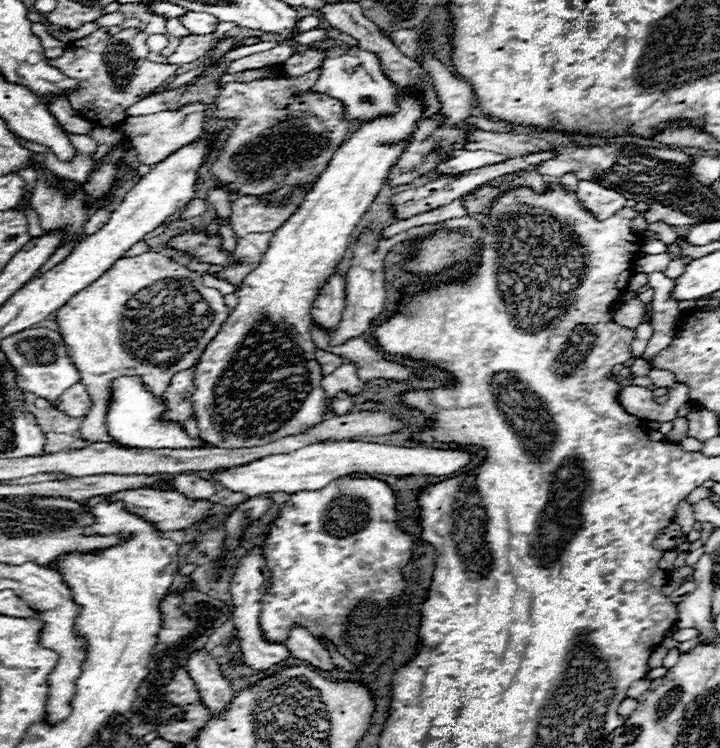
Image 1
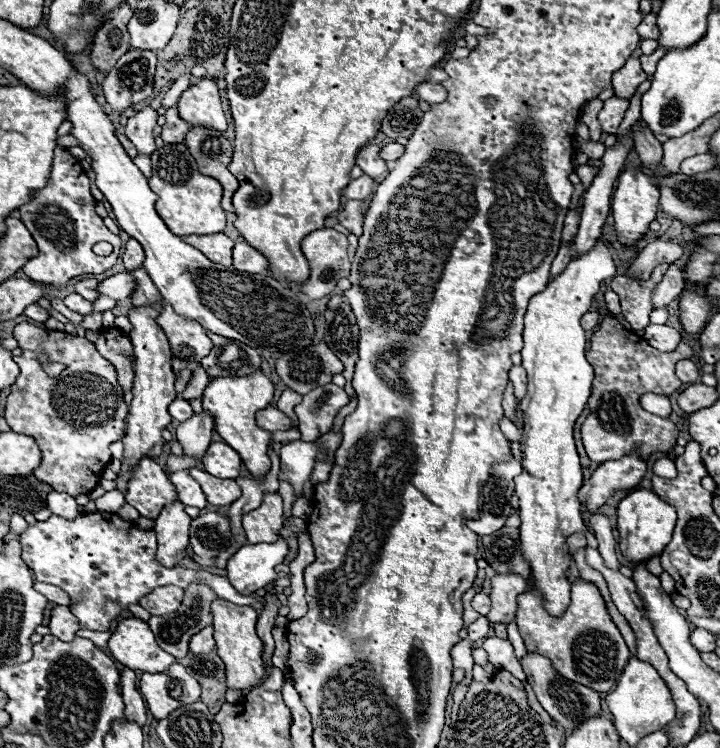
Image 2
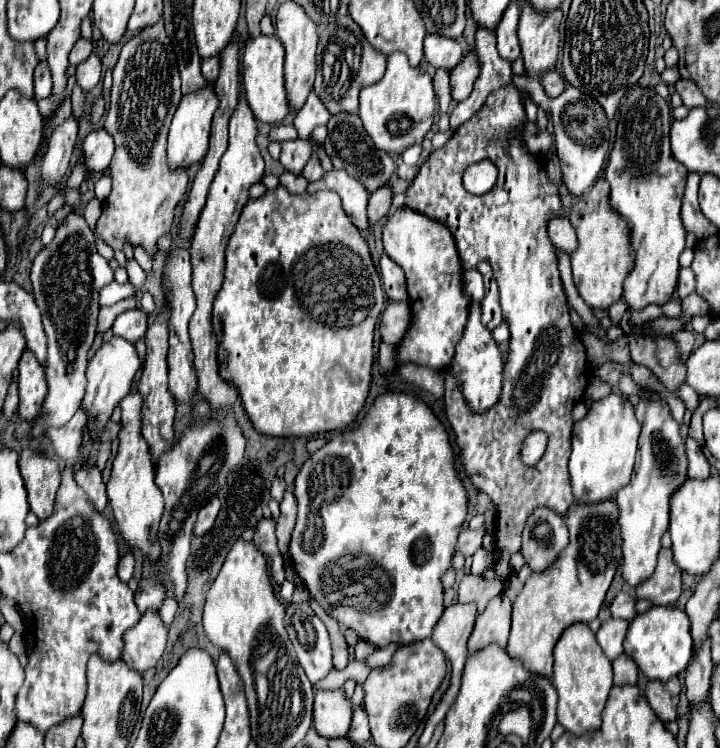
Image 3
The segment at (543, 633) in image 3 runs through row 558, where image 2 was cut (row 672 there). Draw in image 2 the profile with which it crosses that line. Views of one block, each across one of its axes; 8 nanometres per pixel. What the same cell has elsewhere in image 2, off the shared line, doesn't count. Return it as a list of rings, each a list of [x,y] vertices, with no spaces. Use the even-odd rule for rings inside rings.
[[[576,580],[572,584],[572,602],[562,618],[554,618],[546,614],[540,600],[542,600],[540,592],[536,590],[528,590],[518,596],[516,624],[524,638],[526,650],[554,660],[552,662],[554,670],[568,680],[574,680],[598,692],[612,690],[616,678],[620,676],[620,672],[624,670],[624,664],[630,658],[630,652],[622,634],[610,620],[598,588],[590,582]],[[576,644],[596,644],[596,646],[576,646]],[[556,660],[562,660],[562,662],[556,662]]]

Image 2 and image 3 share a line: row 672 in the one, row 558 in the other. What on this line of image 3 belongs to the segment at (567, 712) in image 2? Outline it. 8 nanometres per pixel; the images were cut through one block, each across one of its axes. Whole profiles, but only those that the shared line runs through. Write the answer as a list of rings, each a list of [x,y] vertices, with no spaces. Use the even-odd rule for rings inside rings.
[[[536,508],[522,532],[522,554],[534,572],[544,572],[568,546],[568,526],[564,516],[552,508]]]

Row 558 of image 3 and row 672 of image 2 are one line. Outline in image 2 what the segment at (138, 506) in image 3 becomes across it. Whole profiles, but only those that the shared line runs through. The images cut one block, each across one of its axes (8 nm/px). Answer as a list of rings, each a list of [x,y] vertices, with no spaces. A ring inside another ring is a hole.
[[[134,616],[118,622],[108,640],[108,648],[120,664],[150,674],[166,672],[176,660],[156,644],[148,624]]]

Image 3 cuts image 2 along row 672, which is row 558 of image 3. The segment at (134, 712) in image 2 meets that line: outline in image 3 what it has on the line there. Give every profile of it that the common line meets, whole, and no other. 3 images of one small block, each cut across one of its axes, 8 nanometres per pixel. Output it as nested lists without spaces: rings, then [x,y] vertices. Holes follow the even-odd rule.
[[[128,552],[128,554],[124,554],[124,556],[120,558],[120,562],[118,562],[118,576],[120,576],[124,582],[128,582],[128,580],[132,578],[132,570],[134,570],[134,556]]]

